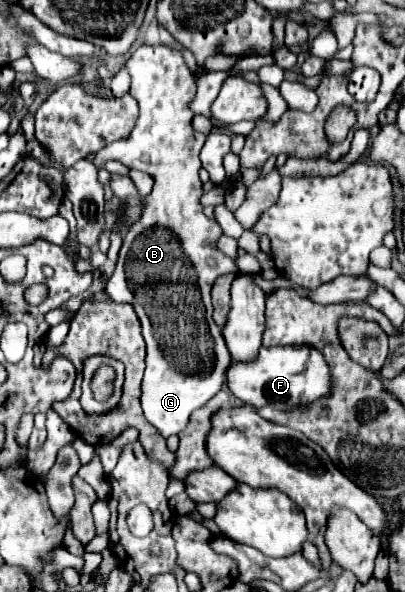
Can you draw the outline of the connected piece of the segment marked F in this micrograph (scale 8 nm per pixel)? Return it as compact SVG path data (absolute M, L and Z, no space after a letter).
M278 345L268 349L262 347L258 359L250 361L250 365L230 365L226 379L232 395L254 409L266 405L278 407L280 411L302 409L316 399L328 397L332 389L332 373L324 355L308 345Z

